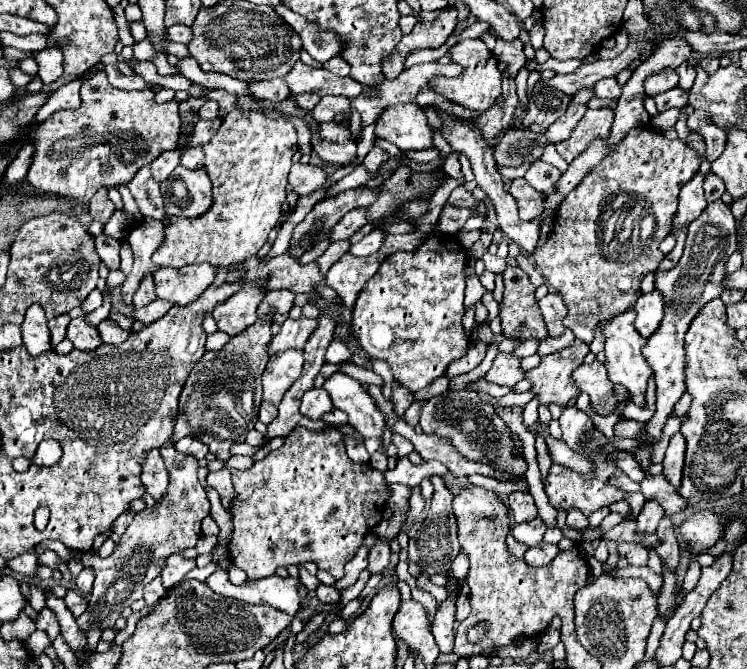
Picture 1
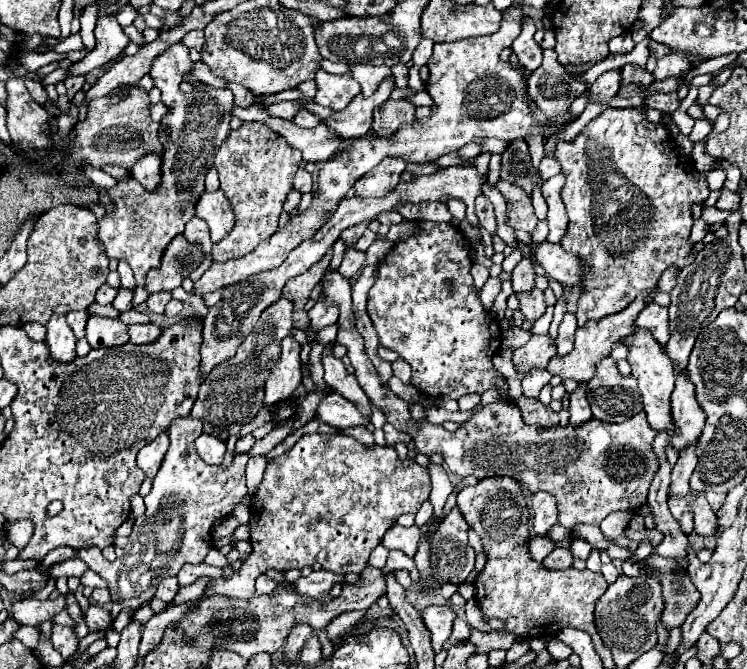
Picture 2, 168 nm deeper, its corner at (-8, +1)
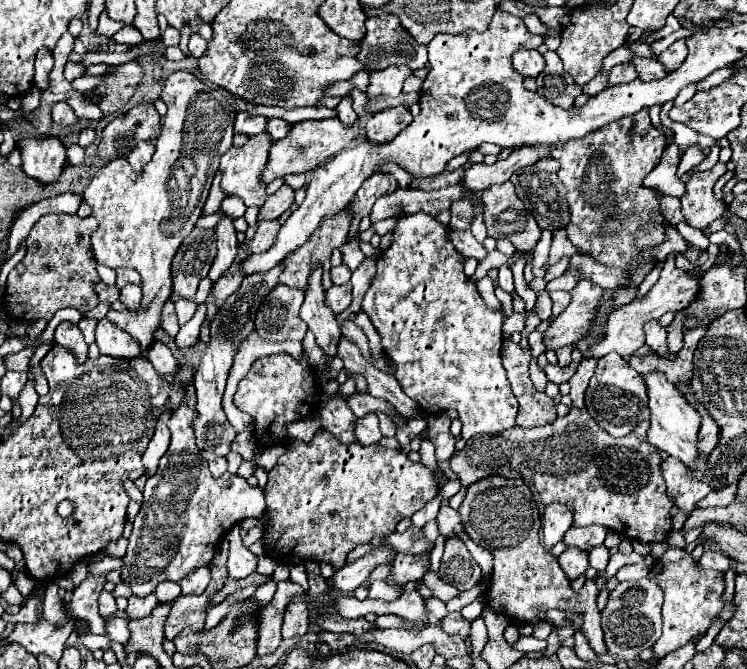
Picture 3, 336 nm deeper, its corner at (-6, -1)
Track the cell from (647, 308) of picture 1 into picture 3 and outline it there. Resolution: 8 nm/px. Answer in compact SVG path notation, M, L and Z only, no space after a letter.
M656 320L646 322L644 324L644 332L646 332L646 346L650 346L650 350L662 358L674 360L676 354L668 352L668 342L666 342L666 328L662 328Z

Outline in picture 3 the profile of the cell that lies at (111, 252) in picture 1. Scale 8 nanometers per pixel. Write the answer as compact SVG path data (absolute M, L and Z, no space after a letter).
M128 284L122 288L120 292L120 302L132 310L132 312L138 312L140 310L140 300L142 300L142 288L136 286L136 284Z

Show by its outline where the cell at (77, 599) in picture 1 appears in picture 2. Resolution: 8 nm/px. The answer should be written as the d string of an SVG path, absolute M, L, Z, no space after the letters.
M90 604L86 614L84 614L84 622L90 630L102 630L106 626L110 626L112 618L110 618L110 612L104 610L104 606L100 604Z

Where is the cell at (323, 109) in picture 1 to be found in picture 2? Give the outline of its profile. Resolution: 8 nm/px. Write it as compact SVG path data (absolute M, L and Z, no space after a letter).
M300 110L300 112L296 114L296 118L294 118L294 124L302 126L302 128L312 128L312 126L316 126L318 122L320 122L320 118L318 118L316 114L308 112L308 110Z

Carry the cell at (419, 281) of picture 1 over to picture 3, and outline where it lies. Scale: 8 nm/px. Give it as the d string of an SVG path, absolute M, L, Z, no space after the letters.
M426 212L402 216L394 230L390 248L378 256L376 276L364 294L362 310L370 316L382 338L384 352L394 364L396 380L418 404L422 414L436 414L450 408L458 410L464 424L464 440L476 434L498 434L516 424L518 402L510 390L510 382L500 358L504 314L500 310L490 310L476 284L466 278L464 258L448 240L448 226L440 224Z

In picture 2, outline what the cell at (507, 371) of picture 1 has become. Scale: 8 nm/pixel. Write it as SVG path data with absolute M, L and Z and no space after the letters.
M532 336L524 346L516 348L512 352L512 362L516 372L530 374L530 370L538 368L544 370L548 360L556 354L556 350L550 346L548 336Z

